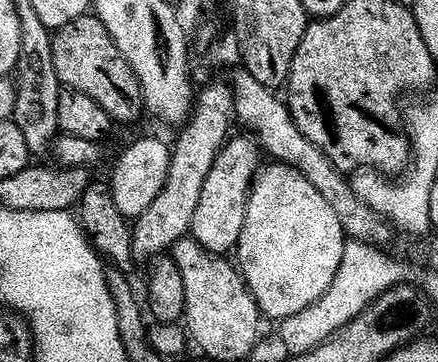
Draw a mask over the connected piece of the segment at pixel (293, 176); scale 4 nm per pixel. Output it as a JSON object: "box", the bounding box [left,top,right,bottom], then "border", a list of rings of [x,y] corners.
{"box":[236,162,347,322],"border":[[[278,162],[262,167],[252,184],[247,201],[246,226],[236,248],[237,266],[254,294],[260,313],[284,322],[314,307],[328,294],[342,264],[347,235],[333,206],[298,169]]]}

